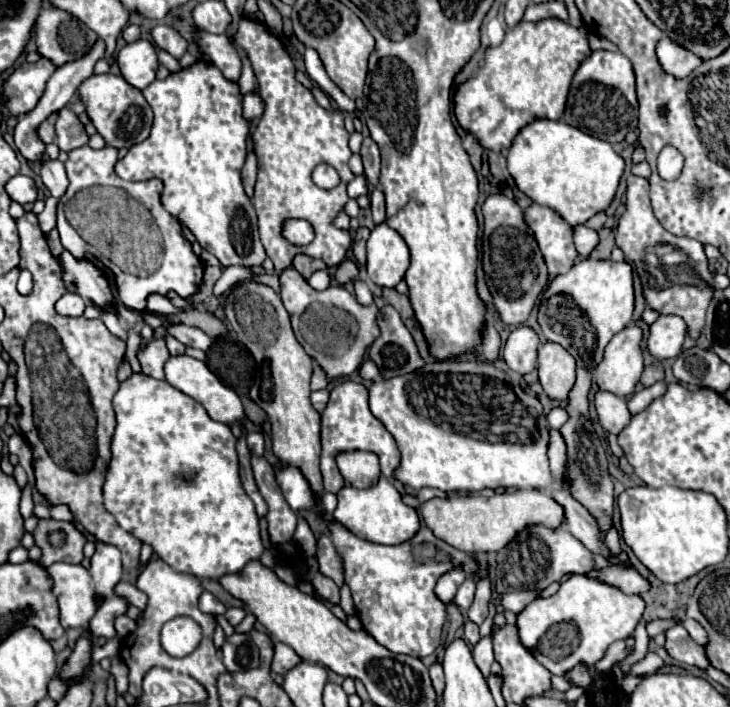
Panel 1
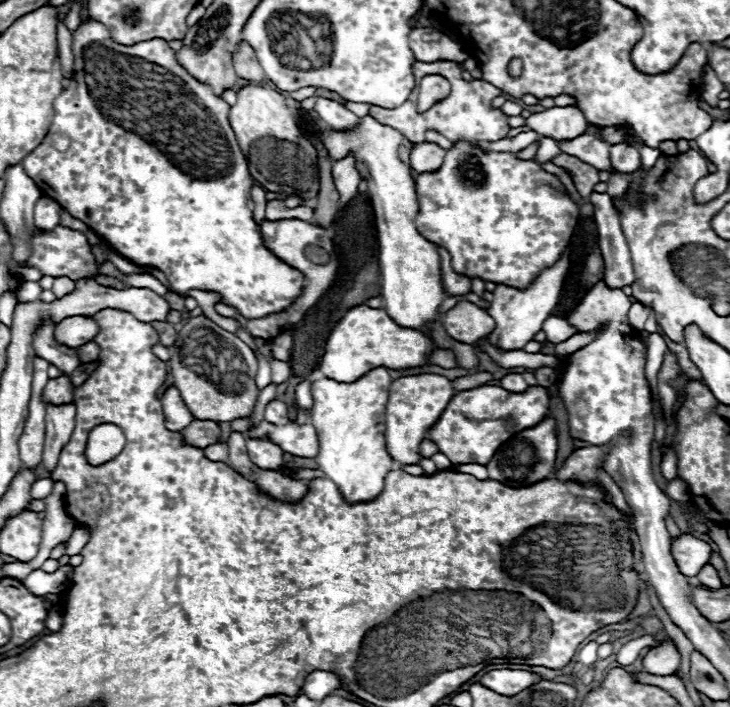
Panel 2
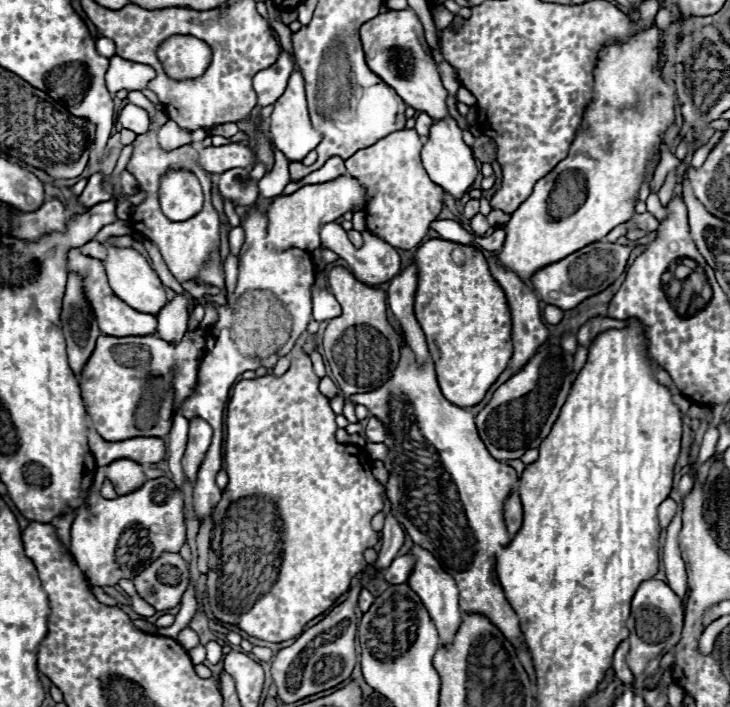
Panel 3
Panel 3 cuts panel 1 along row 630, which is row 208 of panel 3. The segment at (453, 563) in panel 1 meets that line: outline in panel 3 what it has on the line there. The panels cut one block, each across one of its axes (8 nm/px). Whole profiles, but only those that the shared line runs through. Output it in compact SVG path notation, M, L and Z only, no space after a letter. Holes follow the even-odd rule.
M414 128L396 130L384 136L370 148L358 150L346 160L346 170L362 182L368 190L370 202L366 206L366 224L372 234L386 240L394 248L410 250L422 242L428 226L438 218L442 210L444 190L434 184L422 162L420 162L422 142Z

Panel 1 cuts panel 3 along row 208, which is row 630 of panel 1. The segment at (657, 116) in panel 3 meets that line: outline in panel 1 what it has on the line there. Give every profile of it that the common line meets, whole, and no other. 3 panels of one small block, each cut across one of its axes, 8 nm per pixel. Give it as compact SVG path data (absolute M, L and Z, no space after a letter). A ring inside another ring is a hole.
M574 574L568 582L560 584L554 596L530 602L516 614L518 638L534 658L556 676L564 676L578 664L596 664L604 658L608 646L616 640L626 640L644 612L640 596L626 596L618 588Z

